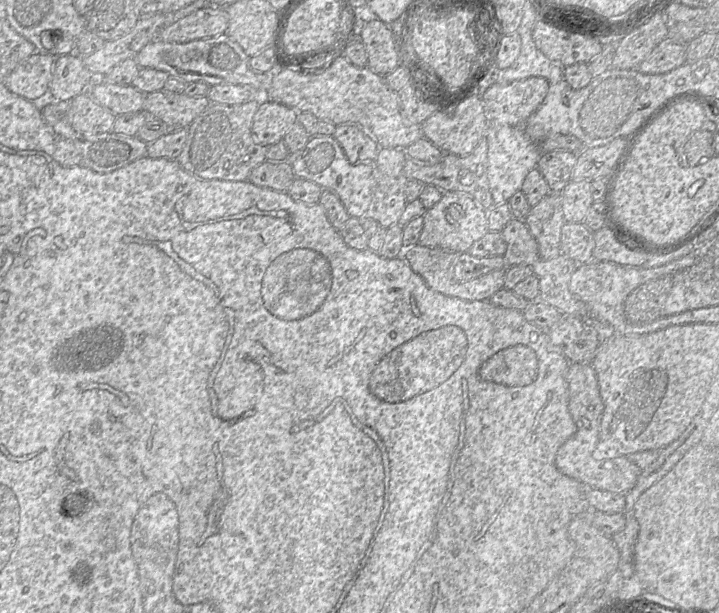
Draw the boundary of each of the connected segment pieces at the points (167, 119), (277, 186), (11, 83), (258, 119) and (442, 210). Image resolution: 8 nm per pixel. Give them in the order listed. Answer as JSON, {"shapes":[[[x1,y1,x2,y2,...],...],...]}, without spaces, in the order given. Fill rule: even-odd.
{"shapes":[[[162,89,144,95,143,112,159,118,174,131,186,129,209,103,207,96,190,97]],[[266,160,255,167,248,176,251,183,279,192,288,192,295,179,290,160,282,162]],[[34,52,3,79,6,87,32,102,40,103,49,98,54,59,50,54]],[[260,97,260,103,252,122,254,138,263,146,270,146,281,141,297,122,298,113,282,103,267,97]],[[462,191,444,192,434,206,426,209,418,243,452,252,468,252,472,244,489,231,487,214,488,211,470,194]]]}

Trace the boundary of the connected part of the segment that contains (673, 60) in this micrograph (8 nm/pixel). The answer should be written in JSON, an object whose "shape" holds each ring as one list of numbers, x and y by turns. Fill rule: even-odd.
{"shape":[[664,39,639,65,638,70,645,74,664,74,686,63,688,44,680,44]]}

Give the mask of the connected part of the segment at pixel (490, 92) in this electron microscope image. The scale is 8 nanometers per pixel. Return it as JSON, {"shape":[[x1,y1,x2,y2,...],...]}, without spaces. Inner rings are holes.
{"shape":[[543,77,513,82,496,82,482,96,489,127,526,128,531,115,539,108,549,90]]}

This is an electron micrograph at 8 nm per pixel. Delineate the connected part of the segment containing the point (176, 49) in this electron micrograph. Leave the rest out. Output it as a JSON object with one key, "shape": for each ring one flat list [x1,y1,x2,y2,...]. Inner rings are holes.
{"shape":[[226,33,186,43,154,40,144,46,135,60,140,68,155,68,165,71,187,83,203,81,209,86,217,84,242,85,258,96,263,96,272,83,272,73,259,73,250,66,250,57,242,47]]}

